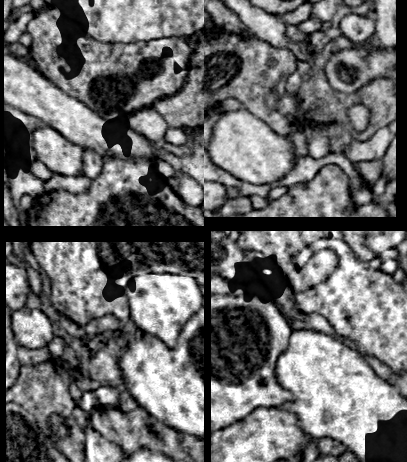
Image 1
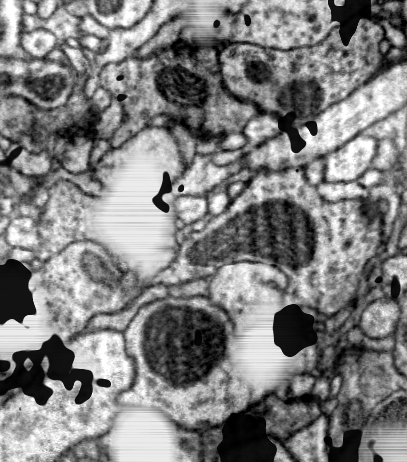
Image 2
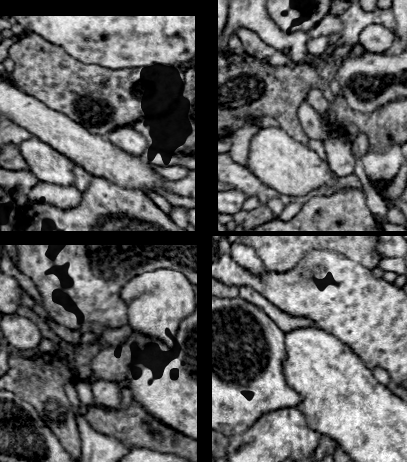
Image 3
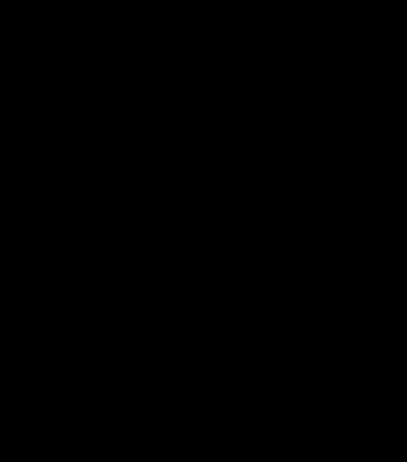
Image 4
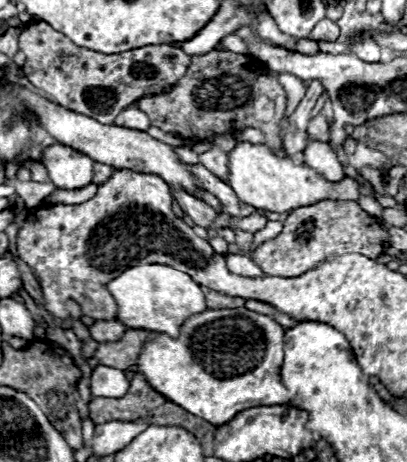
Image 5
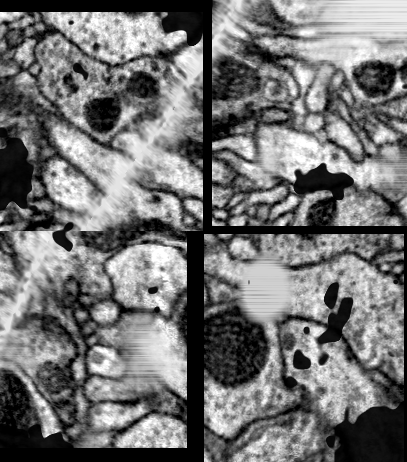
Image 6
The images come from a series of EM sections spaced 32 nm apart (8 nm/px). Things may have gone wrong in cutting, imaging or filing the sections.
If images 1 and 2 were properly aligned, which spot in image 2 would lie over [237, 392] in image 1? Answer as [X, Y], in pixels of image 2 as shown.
[176, 393]

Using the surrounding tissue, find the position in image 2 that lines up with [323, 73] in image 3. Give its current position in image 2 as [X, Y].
[93, 73]

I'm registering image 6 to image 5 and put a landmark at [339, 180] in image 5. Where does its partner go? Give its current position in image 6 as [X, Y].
[363, 161]

